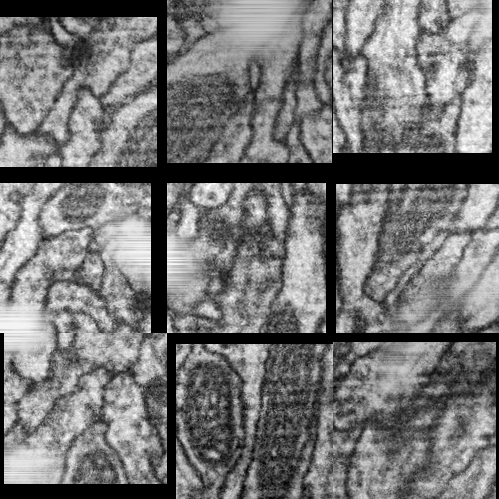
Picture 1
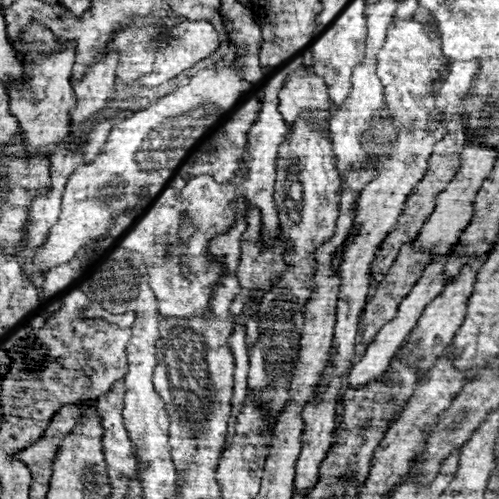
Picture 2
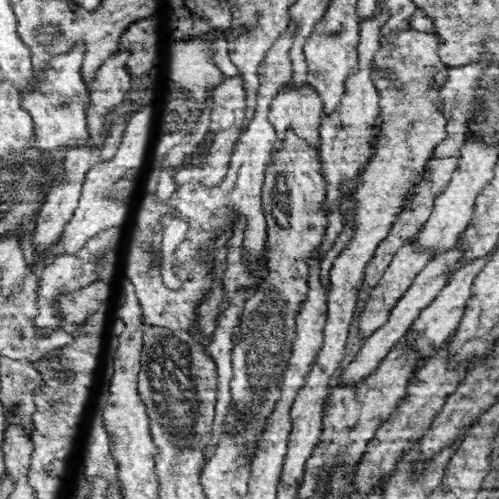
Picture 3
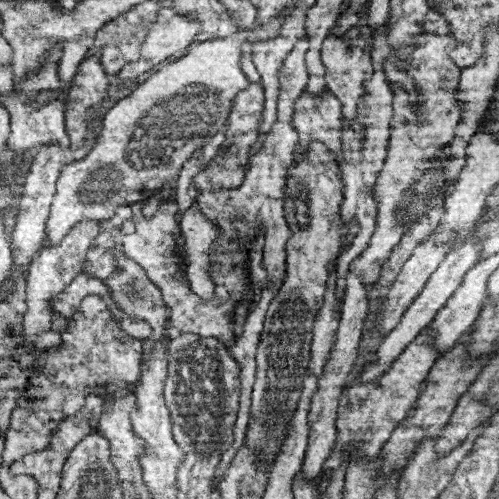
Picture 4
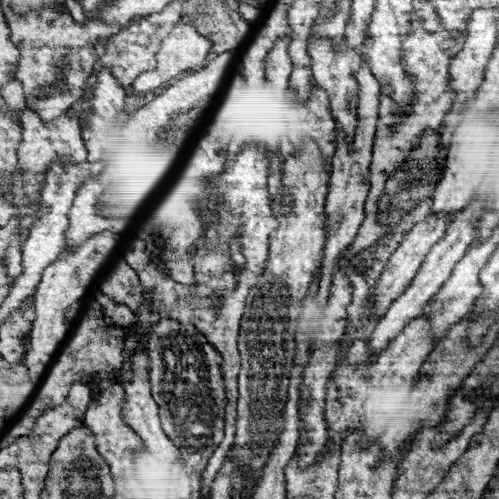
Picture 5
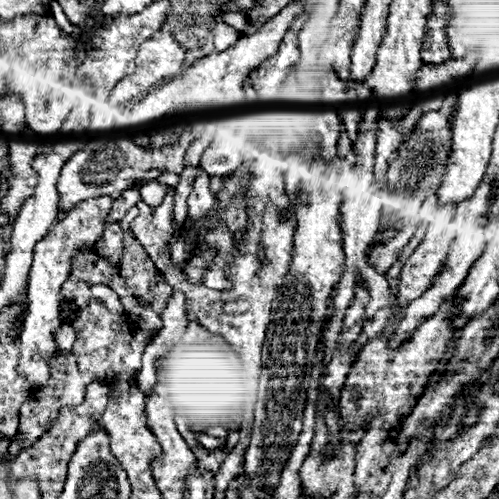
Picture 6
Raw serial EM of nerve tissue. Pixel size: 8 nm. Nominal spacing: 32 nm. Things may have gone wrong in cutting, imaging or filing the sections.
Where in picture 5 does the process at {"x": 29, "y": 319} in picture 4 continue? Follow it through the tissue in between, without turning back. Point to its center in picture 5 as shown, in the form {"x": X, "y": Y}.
{"x": 65, "y": 281}

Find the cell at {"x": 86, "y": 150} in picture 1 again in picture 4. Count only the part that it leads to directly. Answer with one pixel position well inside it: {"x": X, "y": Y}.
{"x": 89, "y": 87}

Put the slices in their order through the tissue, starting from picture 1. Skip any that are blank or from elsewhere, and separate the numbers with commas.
1, 6, 5, 4, 3, 2

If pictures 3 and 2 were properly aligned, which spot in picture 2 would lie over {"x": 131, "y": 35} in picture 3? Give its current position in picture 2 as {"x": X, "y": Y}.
{"x": 118, "y": 43}

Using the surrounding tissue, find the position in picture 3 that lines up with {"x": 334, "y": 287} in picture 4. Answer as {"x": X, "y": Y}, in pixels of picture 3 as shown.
{"x": 318, "y": 284}

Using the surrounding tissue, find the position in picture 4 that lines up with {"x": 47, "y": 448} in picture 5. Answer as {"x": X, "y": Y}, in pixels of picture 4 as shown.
{"x": 60, "y": 457}

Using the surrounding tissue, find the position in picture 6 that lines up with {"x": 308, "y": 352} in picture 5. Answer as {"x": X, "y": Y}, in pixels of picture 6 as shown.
{"x": 328, "y": 354}

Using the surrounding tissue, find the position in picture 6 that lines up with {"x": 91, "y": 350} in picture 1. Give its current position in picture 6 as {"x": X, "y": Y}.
{"x": 93, "y": 357}

